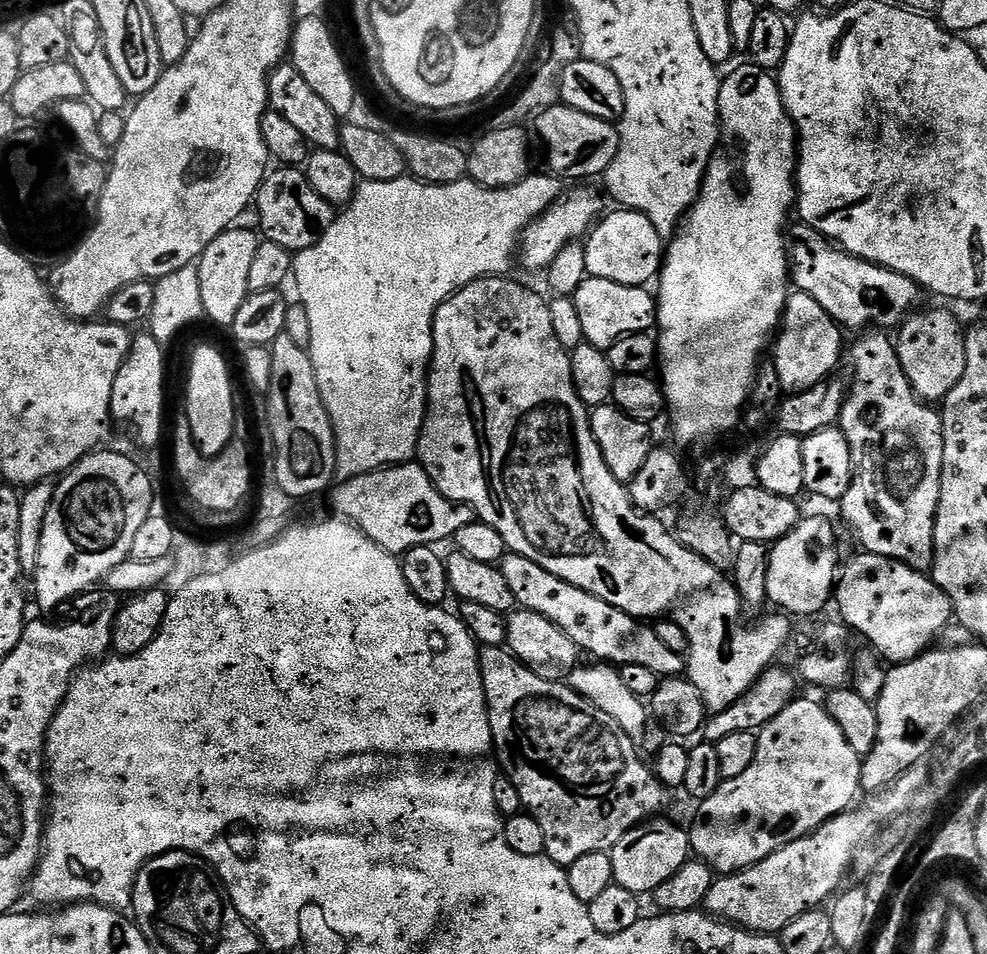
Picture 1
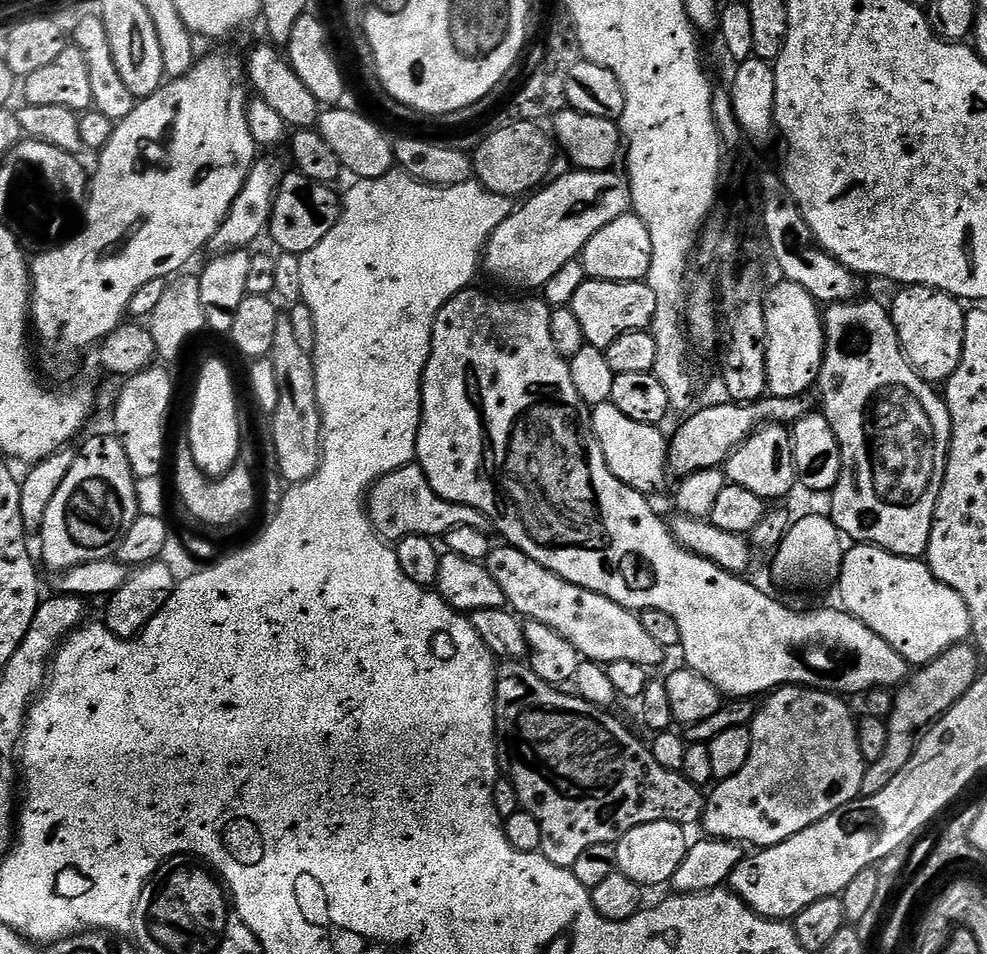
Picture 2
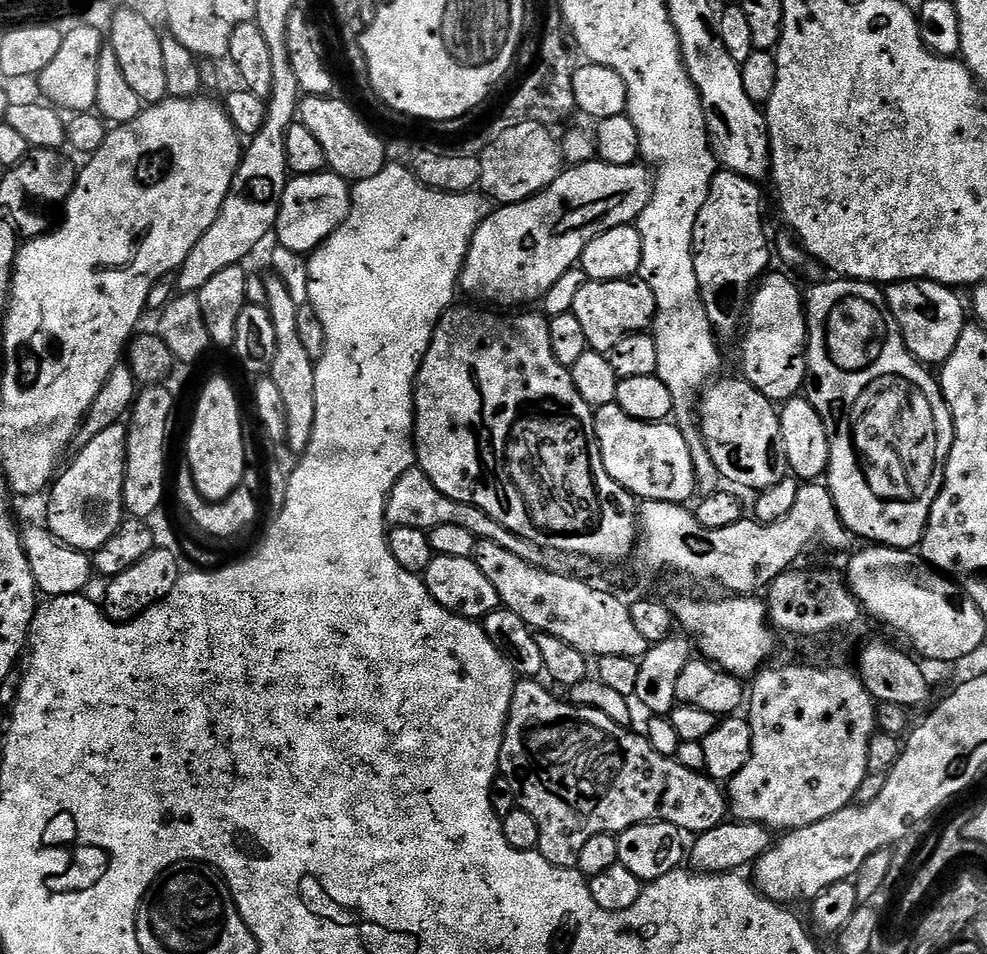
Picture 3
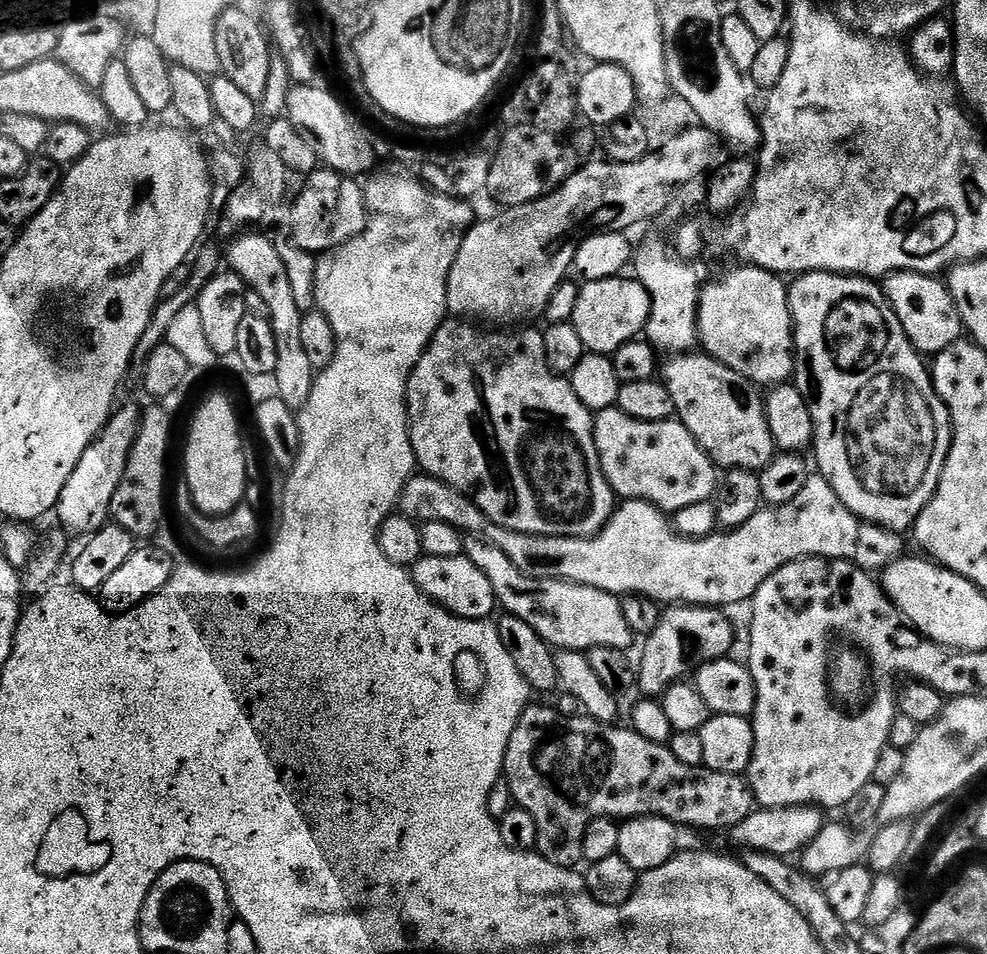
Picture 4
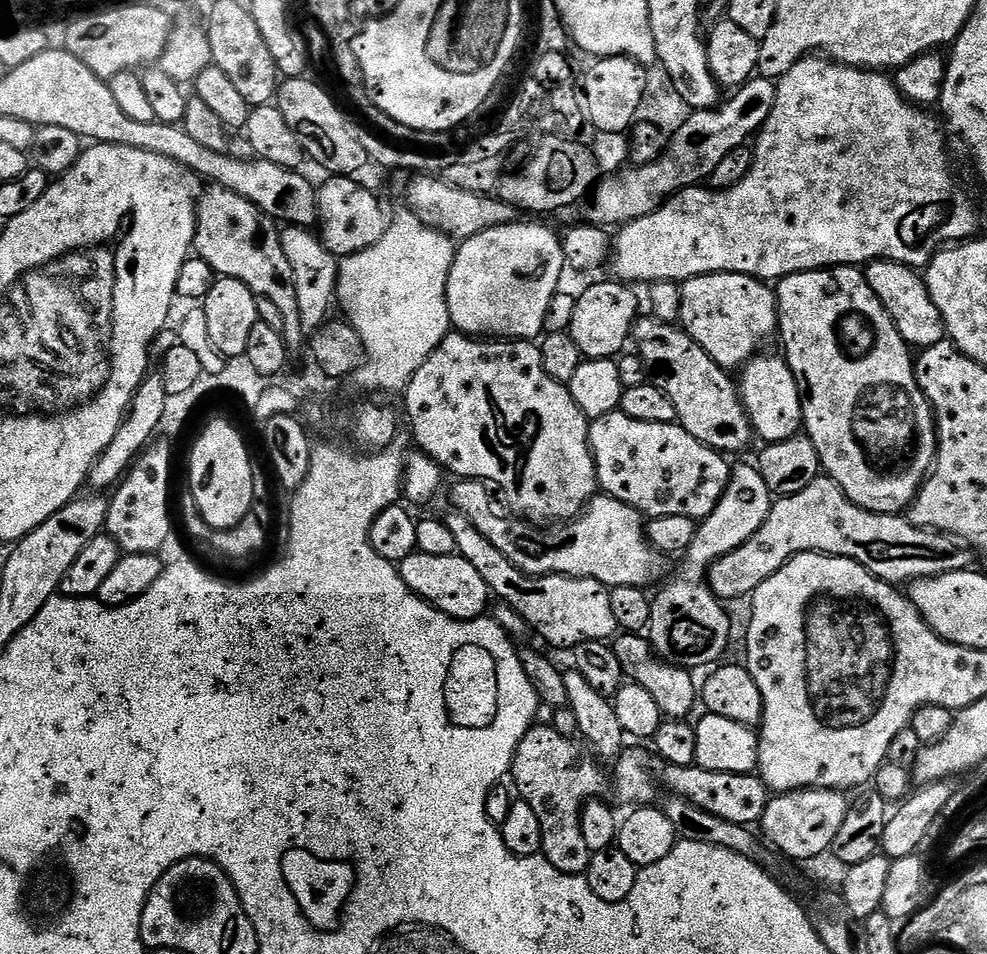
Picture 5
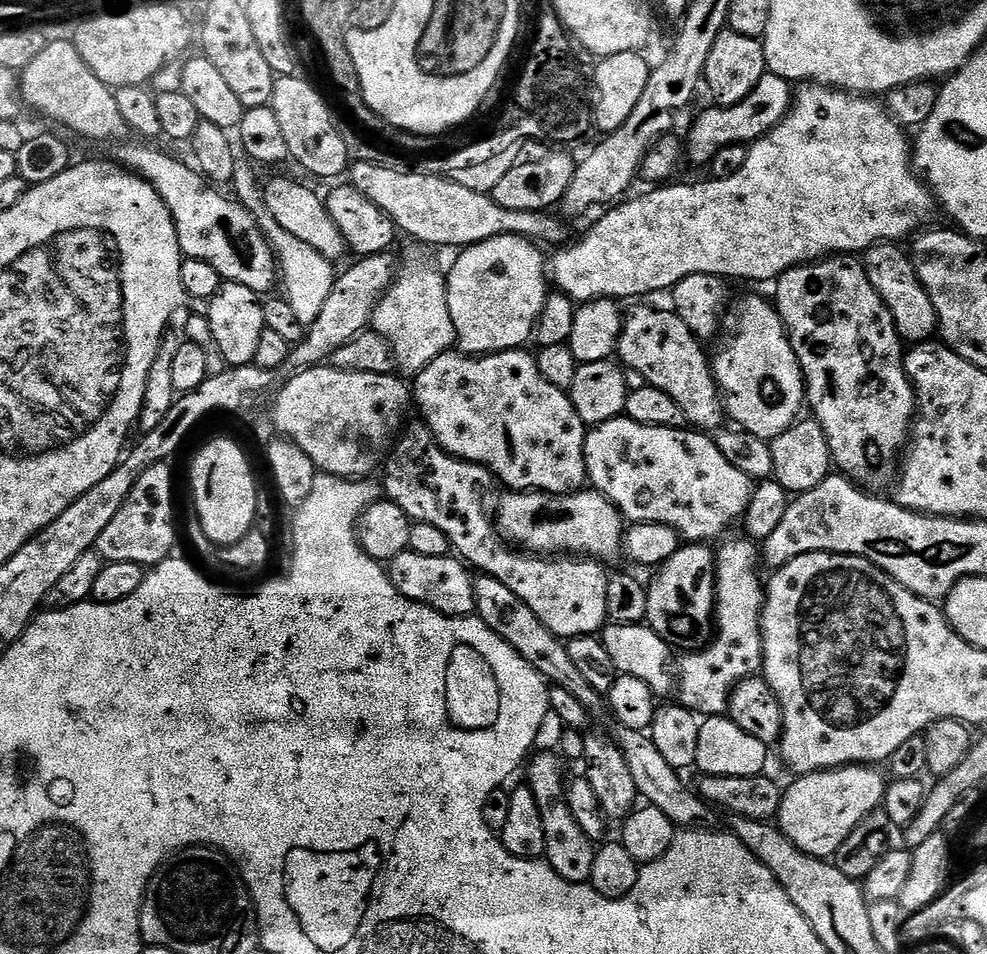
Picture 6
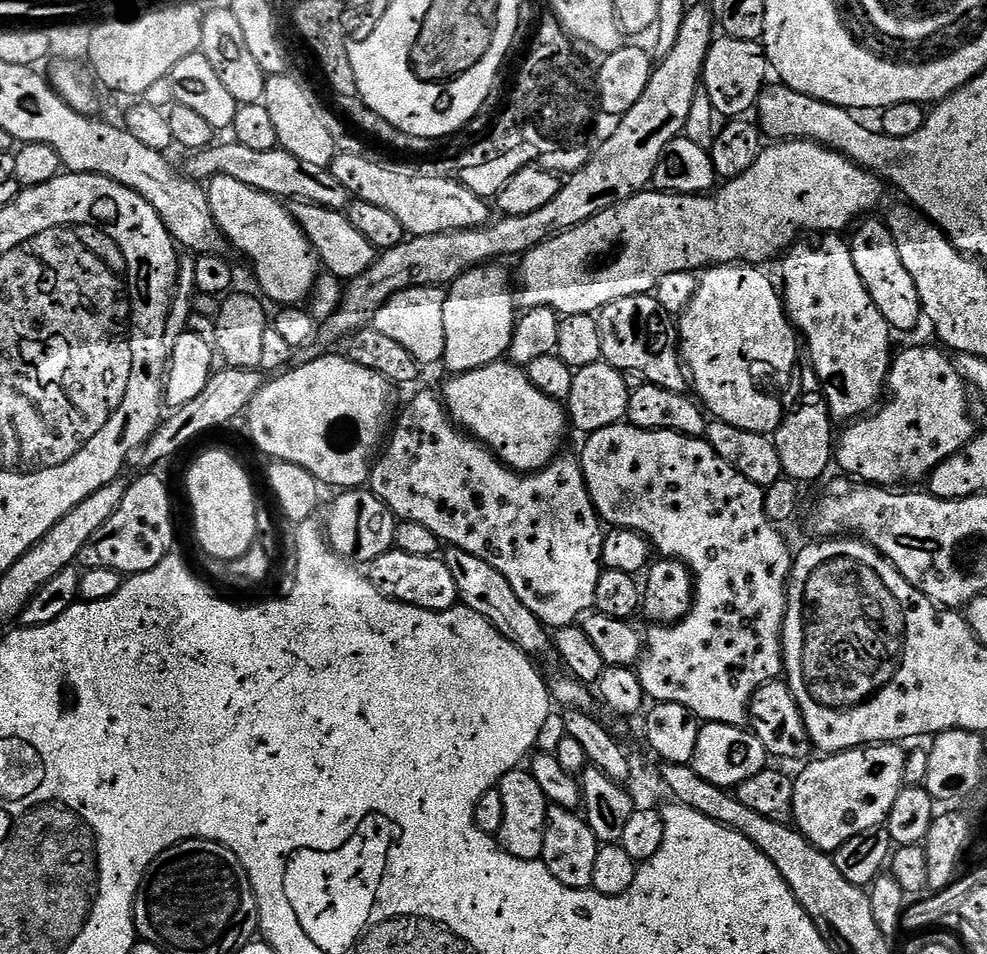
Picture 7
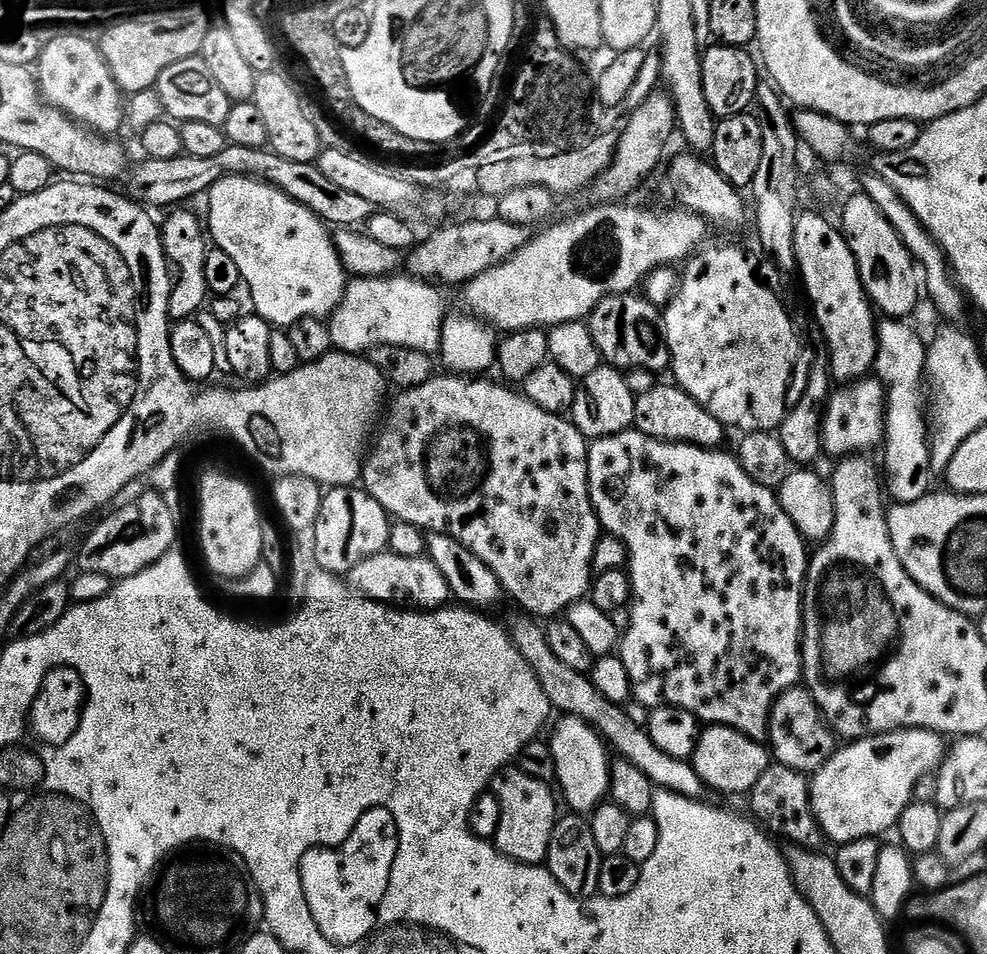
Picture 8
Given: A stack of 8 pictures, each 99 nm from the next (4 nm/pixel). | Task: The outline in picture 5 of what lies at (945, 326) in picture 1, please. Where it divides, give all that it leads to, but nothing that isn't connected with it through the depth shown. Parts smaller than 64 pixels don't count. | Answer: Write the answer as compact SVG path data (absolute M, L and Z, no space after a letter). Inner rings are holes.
M873 260L867 265L866 275L870 290L874 290L882 306L886 306L898 334L902 334L907 344L913 349L923 350L945 343L944 319L942 314L938 314L938 306L934 306L928 287L924 285L924 277L917 269L893 260Z

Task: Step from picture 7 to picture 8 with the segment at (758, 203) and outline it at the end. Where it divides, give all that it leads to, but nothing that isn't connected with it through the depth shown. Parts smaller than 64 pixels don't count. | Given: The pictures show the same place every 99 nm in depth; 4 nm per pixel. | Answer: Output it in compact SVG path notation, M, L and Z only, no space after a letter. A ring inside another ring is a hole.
M621 202L592 206L587 209L589 212L580 212L561 224L550 225L541 236L540 233L533 235L528 244L506 262L478 274L478 278L463 285L467 311L504 334L527 328L547 330L553 324L584 320L607 296L623 296L639 289L655 268L676 266L687 261L707 241L704 239L710 225L693 212L651 212L648 208L631 208L630 205Z

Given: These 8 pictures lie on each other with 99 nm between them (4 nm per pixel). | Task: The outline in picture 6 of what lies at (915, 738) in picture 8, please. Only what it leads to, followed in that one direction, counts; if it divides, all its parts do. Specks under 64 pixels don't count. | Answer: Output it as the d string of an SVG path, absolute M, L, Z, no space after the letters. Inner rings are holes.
M849 766L846 768L826 768L822 772L806 772L795 777L796 781L793 782L789 788L783 789L780 798L780 815L778 817L778 827L782 830L782 834L786 834L786 838L790 838L790 842L794 842L794 846L798 846L798 850L802 850L811 856L817 856L819 860L828 860L835 857L838 846L842 846L842 842L846 842L846 838L850 836L853 830L858 827L870 813L877 811L884 803L884 790L886 787L886 779L884 780L885 773L876 766Z

